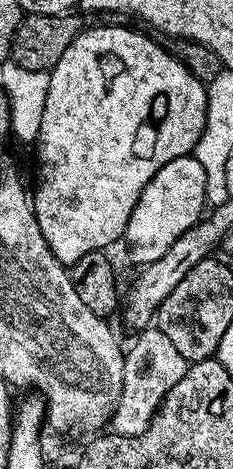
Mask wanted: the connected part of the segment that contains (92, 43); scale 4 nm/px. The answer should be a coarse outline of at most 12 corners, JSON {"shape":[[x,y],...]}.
{"shape":[[84,28],[41,115],[33,212],[65,266],[194,154],[207,86]]}

